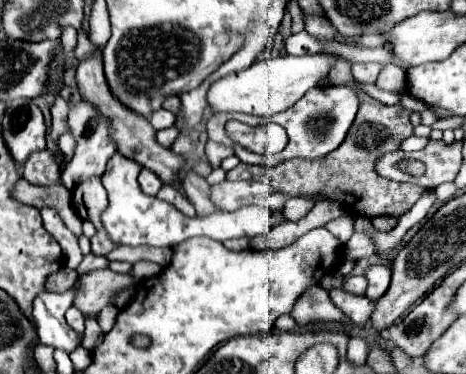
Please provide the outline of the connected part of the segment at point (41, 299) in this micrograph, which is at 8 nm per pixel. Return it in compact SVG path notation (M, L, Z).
M42 292L36 296L32 312L40 344L64 350L66 354L76 350L80 344L80 336L68 326L64 318L64 312L68 308L70 306L66 306L66 292Z

